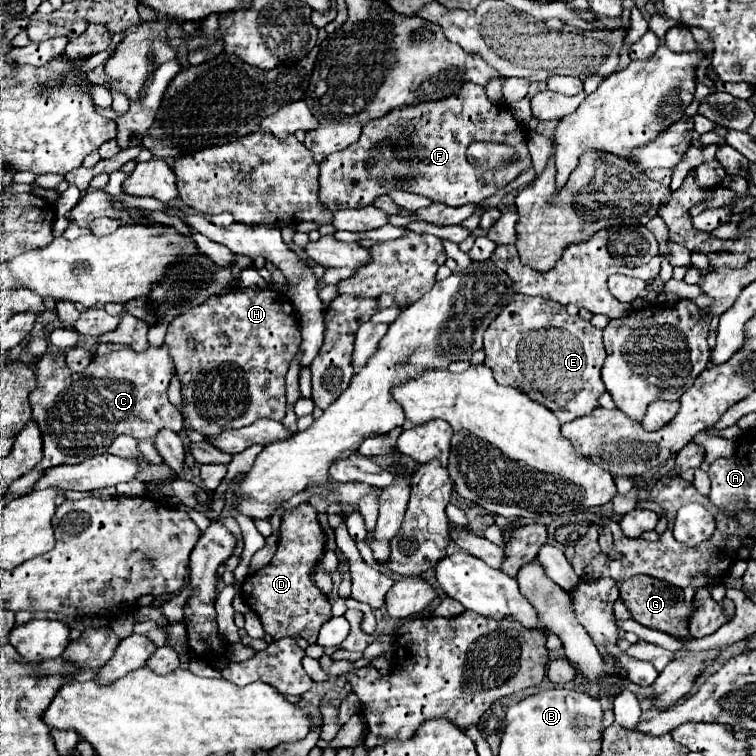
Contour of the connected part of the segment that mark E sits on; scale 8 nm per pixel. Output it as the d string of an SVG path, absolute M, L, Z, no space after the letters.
M514 294L502 314L484 332L484 364L502 386L516 386L532 400L544 404L566 424L598 408L598 398L606 392L600 368L606 352L602 330L580 316L570 316L564 306L540 296Z

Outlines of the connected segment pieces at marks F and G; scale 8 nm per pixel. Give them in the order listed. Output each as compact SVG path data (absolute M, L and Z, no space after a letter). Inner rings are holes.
M464 84L460 94L452 94L452 98L442 98L440 102L424 102L390 110L388 116L368 122L362 128L360 140L348 146L348 150L324 156L320 162L320 200L332 212L368 206L374 204L378 196L388 194L394 188L400 190L396 178L402 176L410 180L404 188L406 192L426 196L432 202L444 202L448 206L478 206L484 198L496 194L532 166L530 152L524 142L524 128L516 122L512 112L506 110L508 108L502 108L502 104L490 102L482 86L472 84ZM400 138L408 138L416 150L404 150L400 146ZM474 140L504 142L516 148L520 158L516 164L488 170L488 174L484 174L466 160L466 148Z
M632 576L620 582L620 598L638 624L666 632L674 638L688 638L688 618L692 616L694 604L684 602L684 590L652 576Z

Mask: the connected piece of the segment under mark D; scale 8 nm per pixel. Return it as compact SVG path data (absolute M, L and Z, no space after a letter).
M304 502L296 510L288 510L282 516L278 550L268 566L250 574L242 584L244 602L260 616L266 634L274 640L284 636L300 636L310 644L316 644L318 632L324 622L332 618L330 604L316 584L310 582L310 572L318 564L324 552L324 530L316 518L316 510Z

